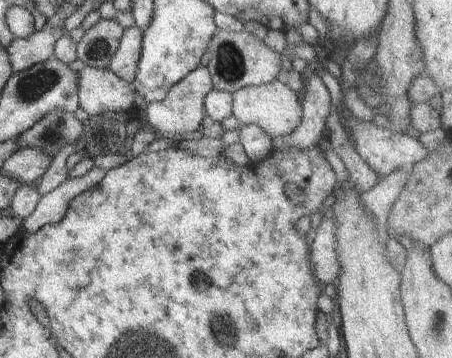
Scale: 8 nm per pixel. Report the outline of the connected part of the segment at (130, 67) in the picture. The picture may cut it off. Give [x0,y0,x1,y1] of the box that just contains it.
[109,26,144,83]

